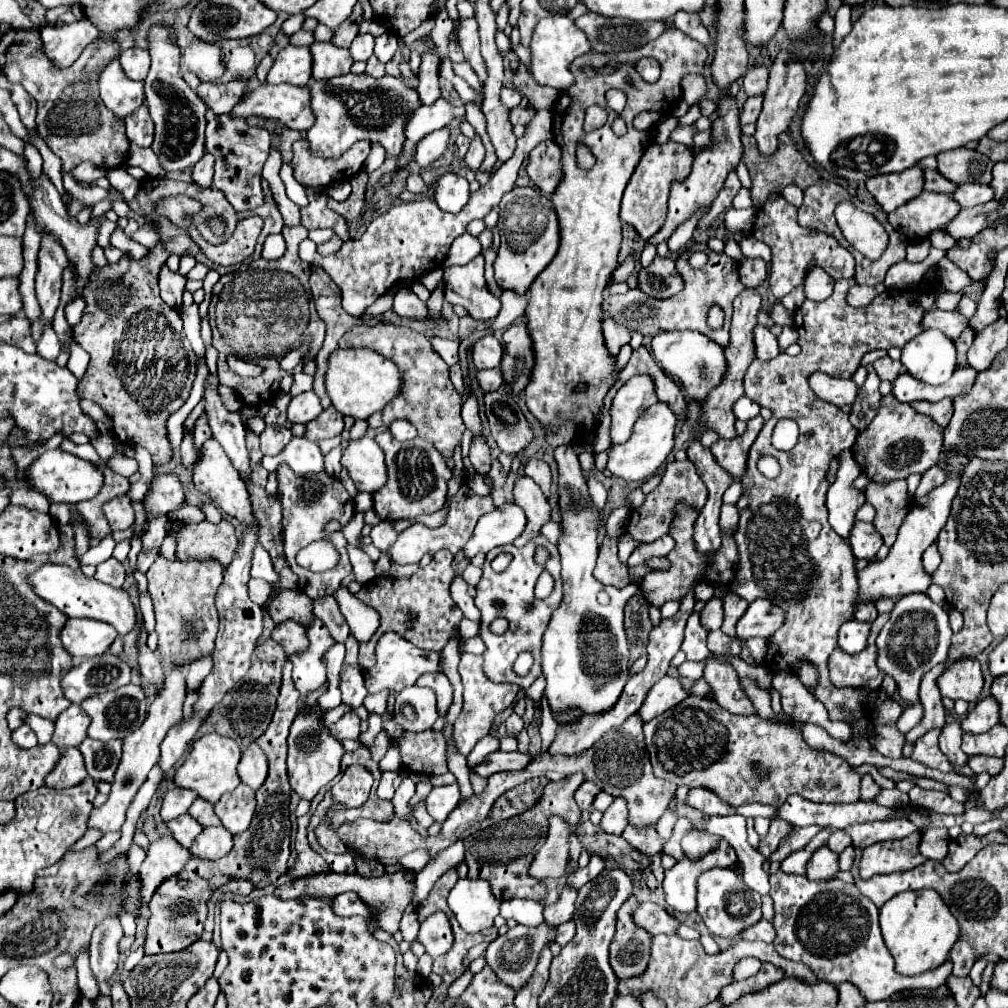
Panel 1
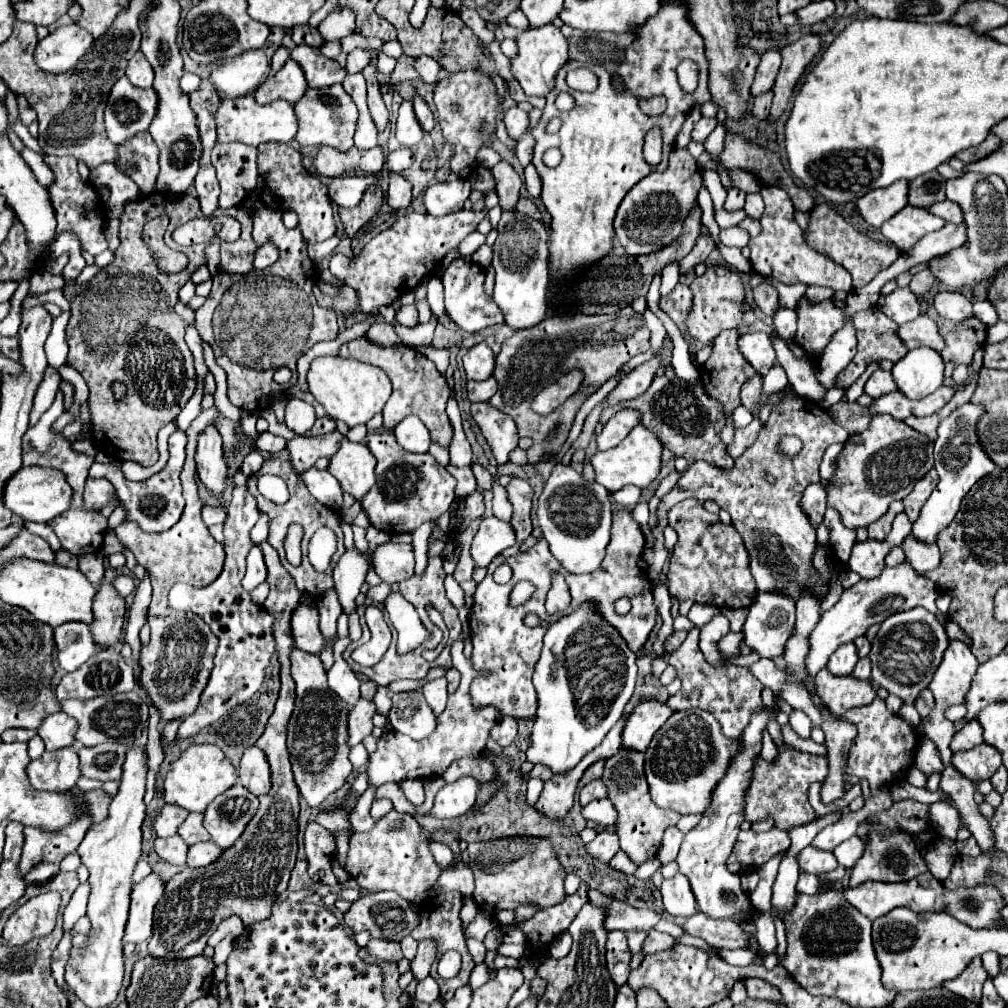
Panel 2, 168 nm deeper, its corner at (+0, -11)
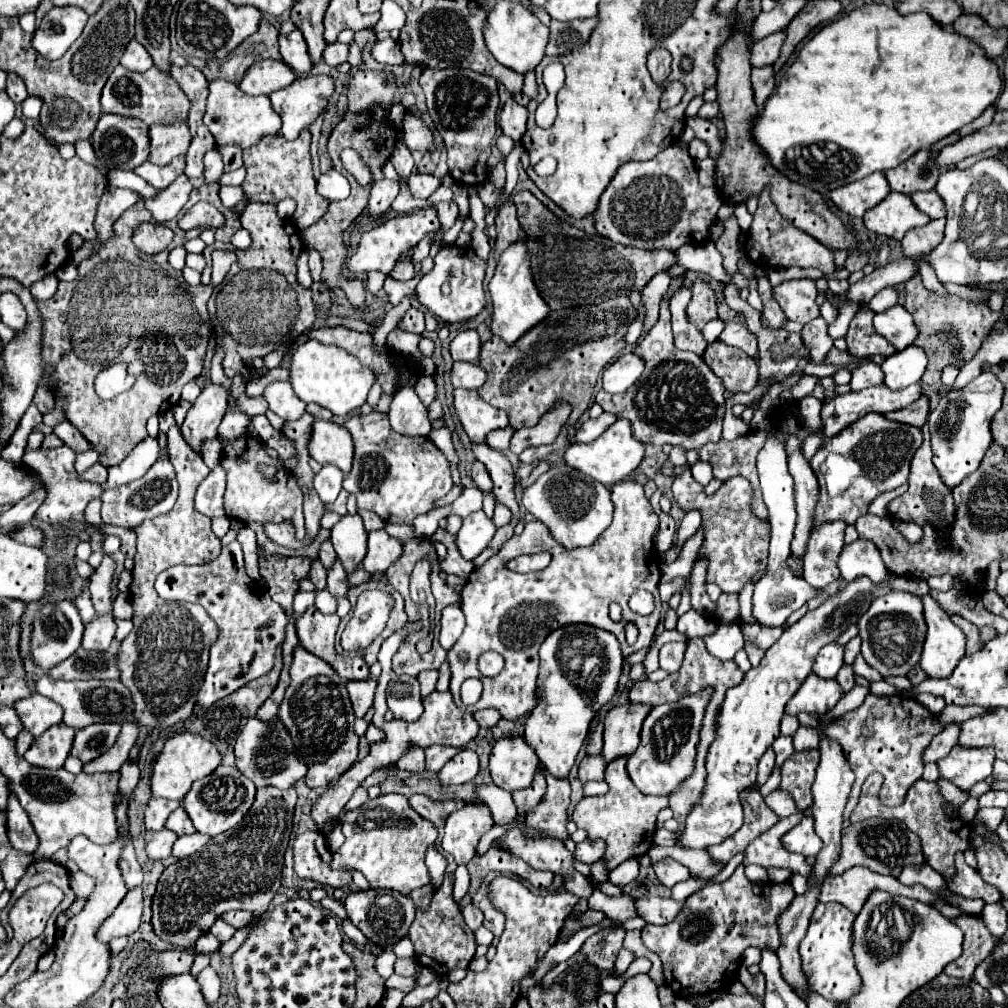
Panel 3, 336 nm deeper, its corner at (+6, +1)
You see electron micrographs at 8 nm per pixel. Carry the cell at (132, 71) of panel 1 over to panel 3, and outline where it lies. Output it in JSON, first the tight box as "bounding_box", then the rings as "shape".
{"bounding_box":[121,40,153,72],"shape":[[[133,40],[125,48],[125,54],[121,56],[121,64],[133,72],[147,72],[153,66],[153,60],[149,52],[137,40]]]}

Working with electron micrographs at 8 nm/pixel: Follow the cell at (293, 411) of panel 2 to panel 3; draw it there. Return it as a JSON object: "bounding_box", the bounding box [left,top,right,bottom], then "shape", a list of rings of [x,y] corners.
{"bounding_box":[263,382,305,420],"shape":[[[273,382],[263,392],[269,410],[273,410],[283,420],[299,420],[305,414],[305,402],[297,400],[289,382]]]}

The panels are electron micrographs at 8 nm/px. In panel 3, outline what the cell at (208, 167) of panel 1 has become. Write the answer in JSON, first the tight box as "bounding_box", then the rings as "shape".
{"bounding_box":[203,150,223,184],"shape":[[[209,150],[203,158],[203,164],[205,164],[205,184],[213,184],[213,182],[219,182],[221,174],[223,174],[223,162],[221,162],[221,156],[217,150]]]}

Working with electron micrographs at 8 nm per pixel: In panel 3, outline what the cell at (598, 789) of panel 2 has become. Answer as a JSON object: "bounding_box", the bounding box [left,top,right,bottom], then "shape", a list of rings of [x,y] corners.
{"bounding_box":[579,756,605,784],"shape":[[[585,756],[579,764],[579,780],[585,784],[589,780],[597,780],[601,782],[603,780],[603,774],[605,774],[605,760],[603,756]]]}

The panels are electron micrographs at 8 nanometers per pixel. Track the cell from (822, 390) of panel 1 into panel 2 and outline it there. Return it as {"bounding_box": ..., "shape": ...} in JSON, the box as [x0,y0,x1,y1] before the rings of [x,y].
{"bounding_box":[771,336,825,402],"shape":[[[771,336],[771,344],[773,350],[777,354],[777,364],[781,364],[787,372],[789,384],[795,388],[795,392],[811,402],[819,402],[825,396],[825,388],[819,388],[819,382],[815,380],[815,366],[809,362],[809,358],[797,360],[789,346],[785,344],[785,340],[781,340],[779,336]]]}

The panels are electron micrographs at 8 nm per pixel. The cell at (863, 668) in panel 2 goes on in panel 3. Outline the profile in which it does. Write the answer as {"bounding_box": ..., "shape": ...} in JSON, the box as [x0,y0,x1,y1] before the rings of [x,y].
{"bounding_box":[835,666,855,692],"shape":[[[843,666],[843,668],[837,672],[837,676],[835,676],[835,678],[839,680],[841,688],[843,688],[845,692],[849,692],[849,690],[855,686],[855,674],[853,674],[853,666]]]}

